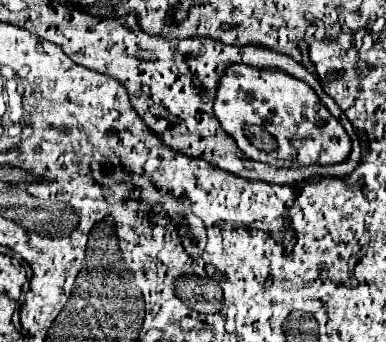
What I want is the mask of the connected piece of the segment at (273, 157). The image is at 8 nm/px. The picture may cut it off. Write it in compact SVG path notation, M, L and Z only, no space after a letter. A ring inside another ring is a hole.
M228 63L220 77L220 87L216 87L214 115L222 129L234 137L240 149L254 161L268 163L272 167L302 167L312 163L340 163L350 153L350 137L344 127L330 115L328 107L316 99L316 91L300 79L292 79L286 71L276 71L276 67L254 67L248 63ZM244 123L254 123L264 127L276 137L278 149L272 153L260 151L250 145L242 131Z

